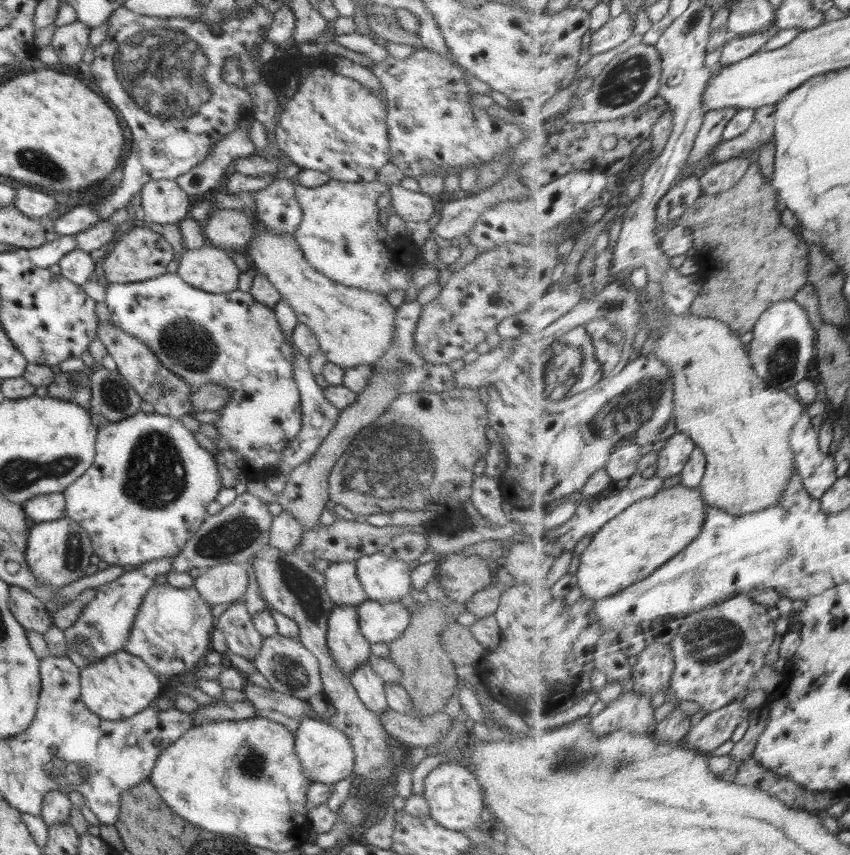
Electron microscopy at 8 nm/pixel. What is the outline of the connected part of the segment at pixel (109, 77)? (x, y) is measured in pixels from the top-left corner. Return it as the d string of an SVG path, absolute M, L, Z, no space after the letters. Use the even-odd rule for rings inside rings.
M256 2L252 12L236 12L222 20L218 29L188 18L150 18L128 11L124 6L116 9L106 21L110 29L99 47L93 48L94 59L88 61L90 74L101 88L101 92L116 106L132 133L132 150L124 160L123 178L118 187L95 208L102 221L106 221L116 210L127 208L134 194L138 194L148 181L175 180L188 177L190 171L208 157L212 146L225 134L239 126L239 120L252 112L252 101L248 86L265 80L268 85L280 86L284 80L275 80L270 73L263 72L253 61L251 52L267 40L272 23L272 13ZM228 59L238 59L243 72L244 86L224 82L221 70Z

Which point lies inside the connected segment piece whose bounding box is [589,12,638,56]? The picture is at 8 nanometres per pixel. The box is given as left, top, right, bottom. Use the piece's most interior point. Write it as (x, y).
(619, 30)

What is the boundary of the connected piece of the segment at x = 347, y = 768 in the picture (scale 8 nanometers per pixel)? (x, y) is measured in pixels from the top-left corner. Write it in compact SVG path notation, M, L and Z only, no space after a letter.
M304 718L295 731L295 751L301 760L304 772L313 782L333 785L354 774L355 752L348 736L332 725L328 718Z

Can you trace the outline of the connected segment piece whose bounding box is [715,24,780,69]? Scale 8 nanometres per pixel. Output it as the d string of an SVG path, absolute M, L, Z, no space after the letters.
M774 24L774 28L770 28L770 32L732 37L715 68L718 69L720 66L728 66L745 58L750 58L754 53L760 52L766 43L779 32L780 30Z

